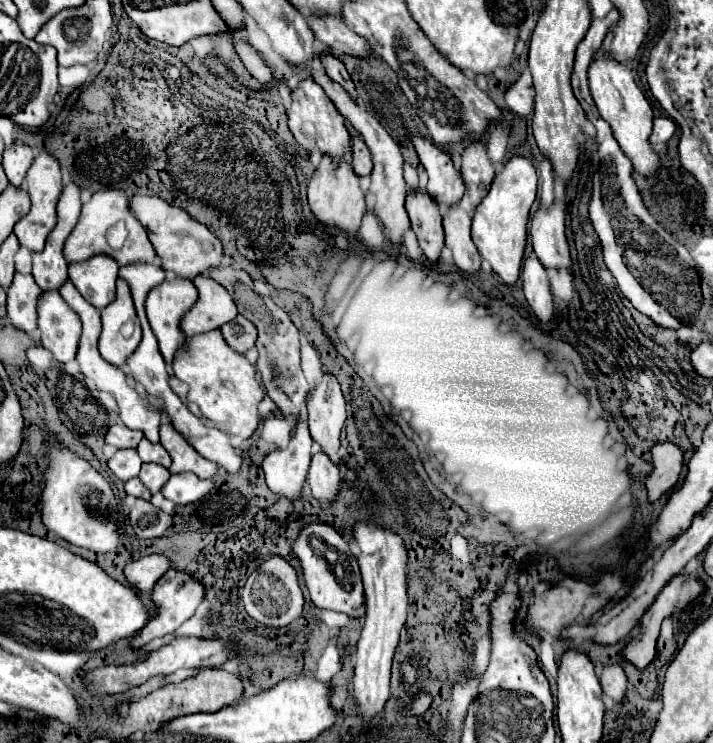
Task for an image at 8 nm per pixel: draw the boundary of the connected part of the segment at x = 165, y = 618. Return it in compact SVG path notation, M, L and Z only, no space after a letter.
M180 570L166 572L156 582L156 588L152 590L152 600L156 604L156 612L154 612L152 620L148 620L148 624L136 634L136 638L132 640L132 646L142 648L144 644L148 644L154 638L164 638L168 634L174 634L196 612L196 608L200 606L204 596L206 596L206 586L200 584L200 580L196 580L192 574L180 572Z

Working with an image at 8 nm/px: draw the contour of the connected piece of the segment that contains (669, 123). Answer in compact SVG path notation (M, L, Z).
M660 116L654 120L654 132L650 136L650 142L652 144L660 144L660 142L668 142L672 136L676 134L676 122L666 118L666 116Z

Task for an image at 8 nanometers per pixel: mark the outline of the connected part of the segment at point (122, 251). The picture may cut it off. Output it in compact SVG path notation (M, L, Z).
M104 188L92 194L92 198L82 206L80 222L64 244L64 256L68 262L80 262L100 252L114 256L120 266L132 262L158 262L158 256L148 240L148 232L130 208L130 196L118 188Z

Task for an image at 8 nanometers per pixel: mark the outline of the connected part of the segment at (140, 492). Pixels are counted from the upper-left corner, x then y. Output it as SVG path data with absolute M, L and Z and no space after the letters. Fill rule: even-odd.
M132 478L132 480L126 482L126 494L132 494L132 496L144 498L144 500L150 500L150 492L148 492L148 488L146 488L138 478Z

